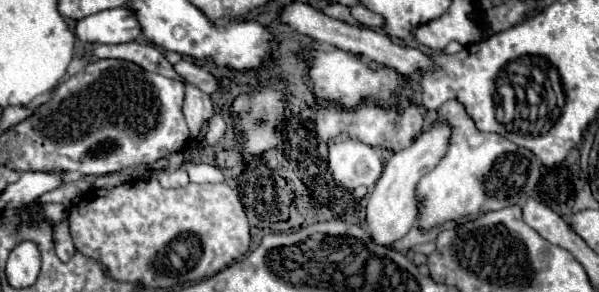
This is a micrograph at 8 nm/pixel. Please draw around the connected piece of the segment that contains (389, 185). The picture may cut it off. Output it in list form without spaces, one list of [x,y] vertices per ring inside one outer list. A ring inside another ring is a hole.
[[[435,124],[433,128],[421,132],[409,148],[395,152],[387,160],[381,178],[377,180],[373,192],[367,198],[367,208],[365,208],[365,214],[367,214],[365,224],[369,228],[373,242],[381,246],[391,246],[415,226],[415,220],[417,220],[415,186],[421,180],[421,176],[433,170],[437,162],[443,158],[443,154],[447,152],[447,140],[449,140],[449,126]]]

